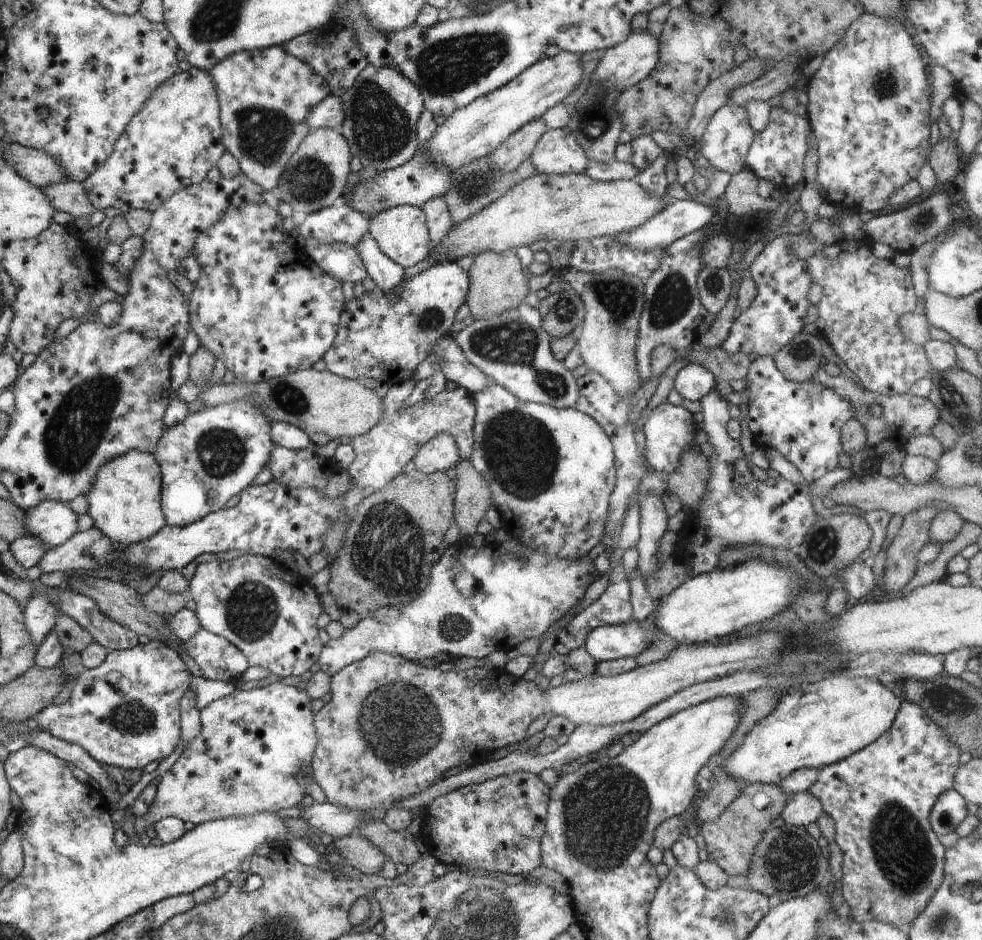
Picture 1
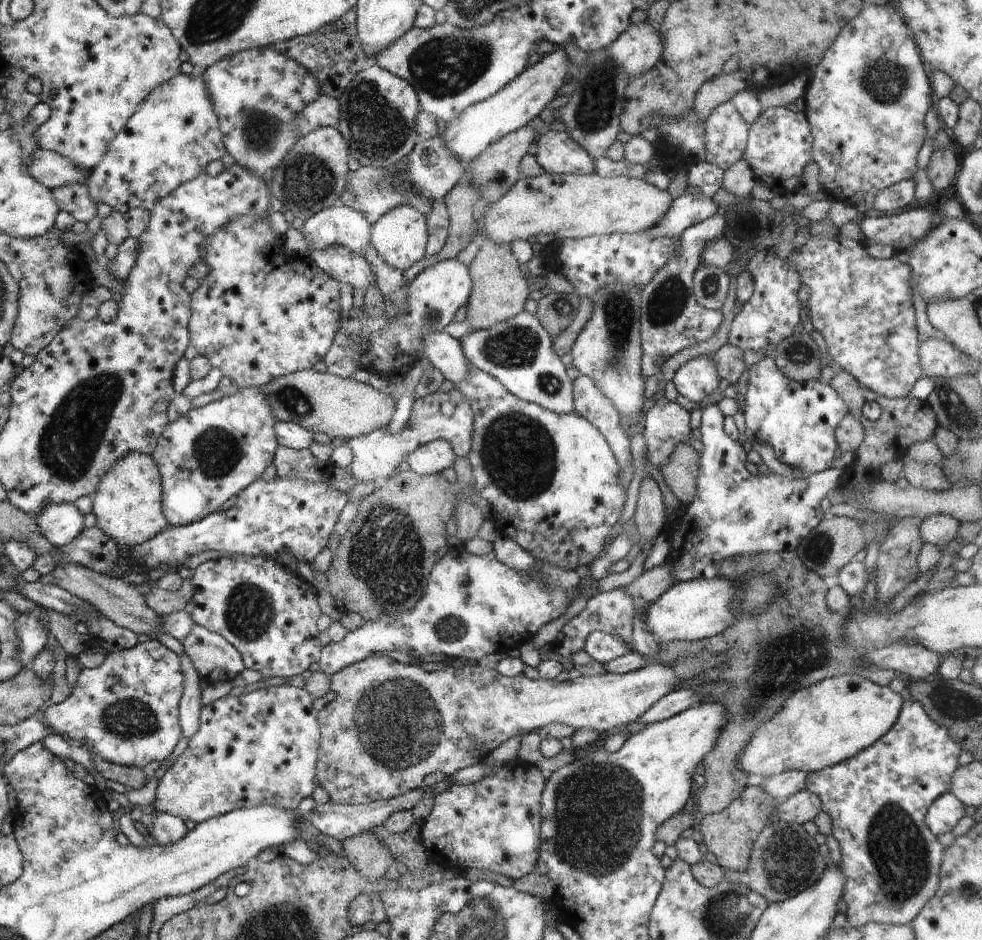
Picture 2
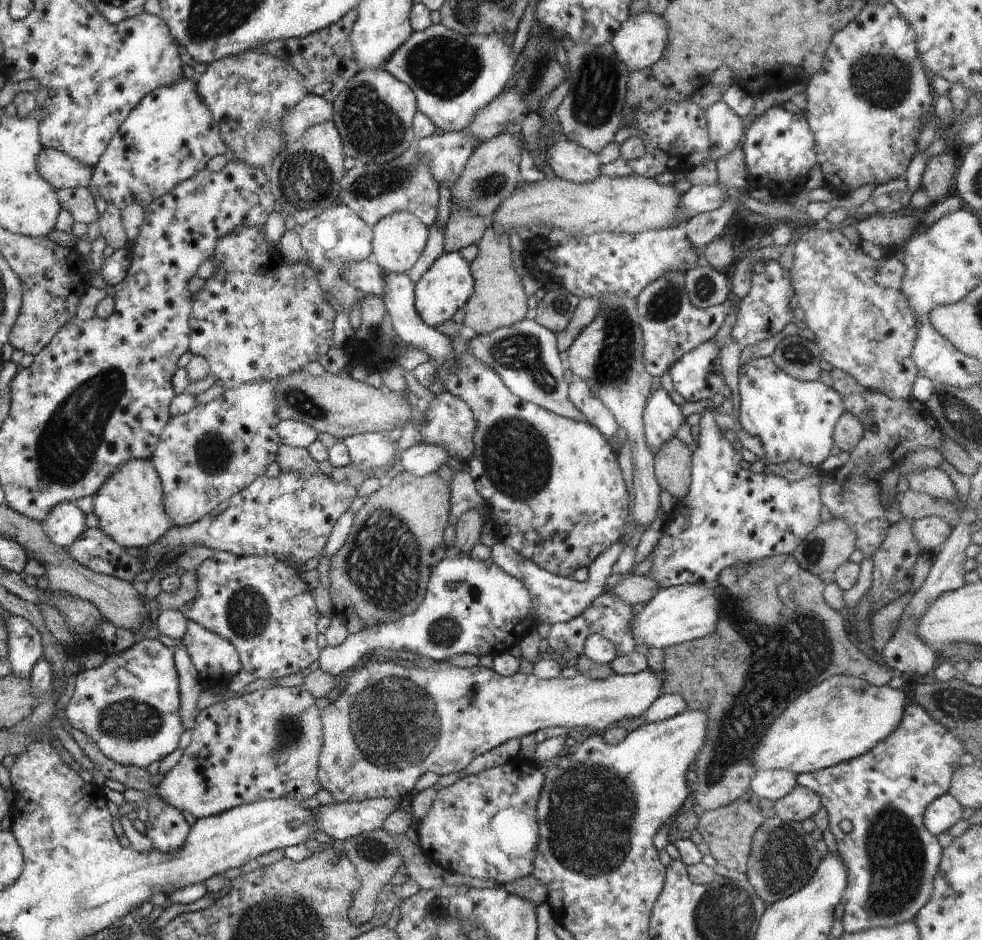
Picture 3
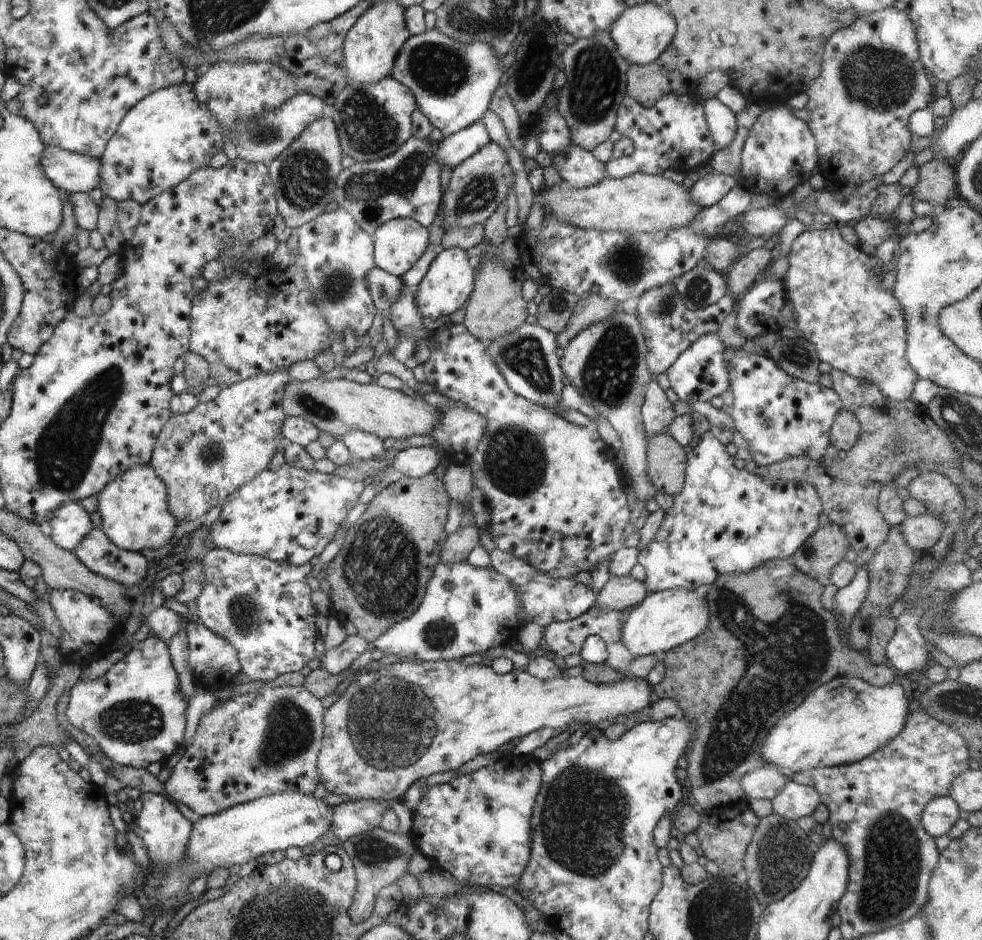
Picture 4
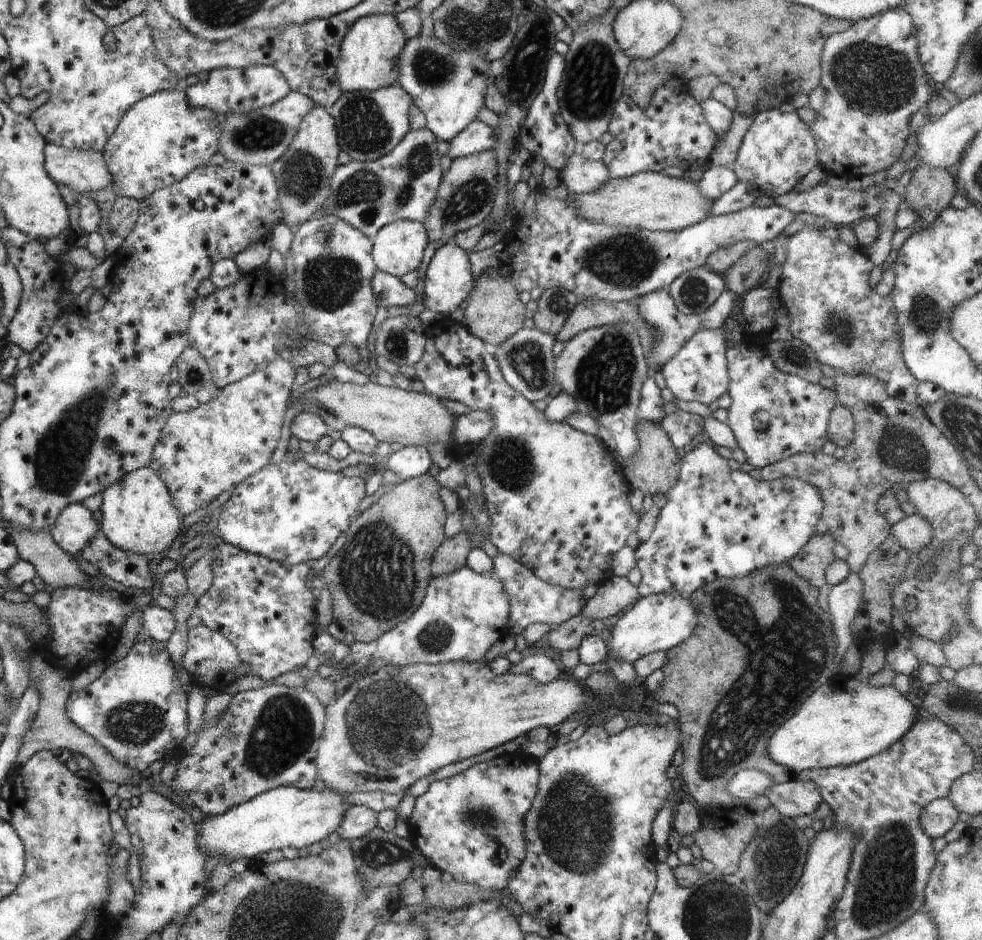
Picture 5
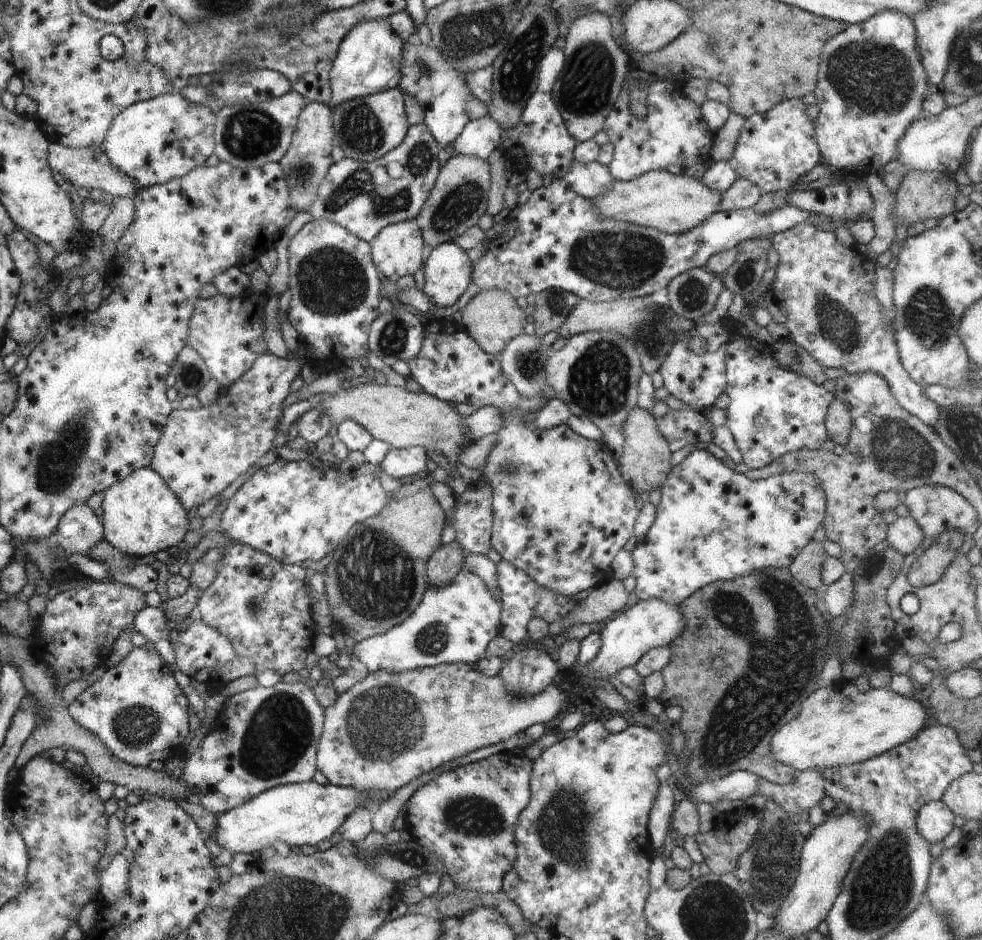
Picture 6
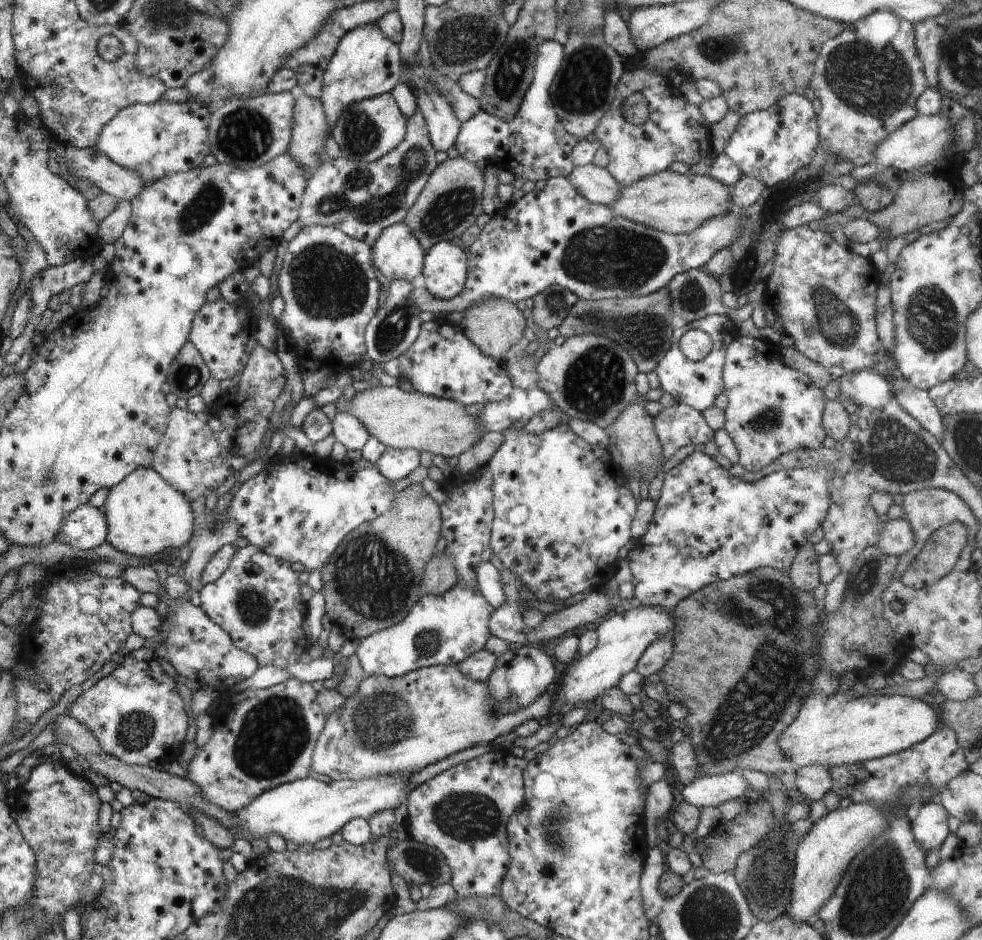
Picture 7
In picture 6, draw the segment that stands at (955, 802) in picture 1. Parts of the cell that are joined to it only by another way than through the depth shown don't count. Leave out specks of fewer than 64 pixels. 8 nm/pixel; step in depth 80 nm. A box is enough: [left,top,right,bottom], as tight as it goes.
[916,800,955,842]

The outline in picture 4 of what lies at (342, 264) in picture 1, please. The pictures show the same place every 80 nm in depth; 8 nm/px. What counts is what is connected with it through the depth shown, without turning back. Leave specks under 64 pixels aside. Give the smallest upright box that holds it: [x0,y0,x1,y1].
[364,266,405,313]

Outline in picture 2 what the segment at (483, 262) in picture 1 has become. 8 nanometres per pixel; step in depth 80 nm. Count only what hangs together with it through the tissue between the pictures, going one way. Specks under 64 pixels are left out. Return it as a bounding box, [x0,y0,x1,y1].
[465,239,531,328]

